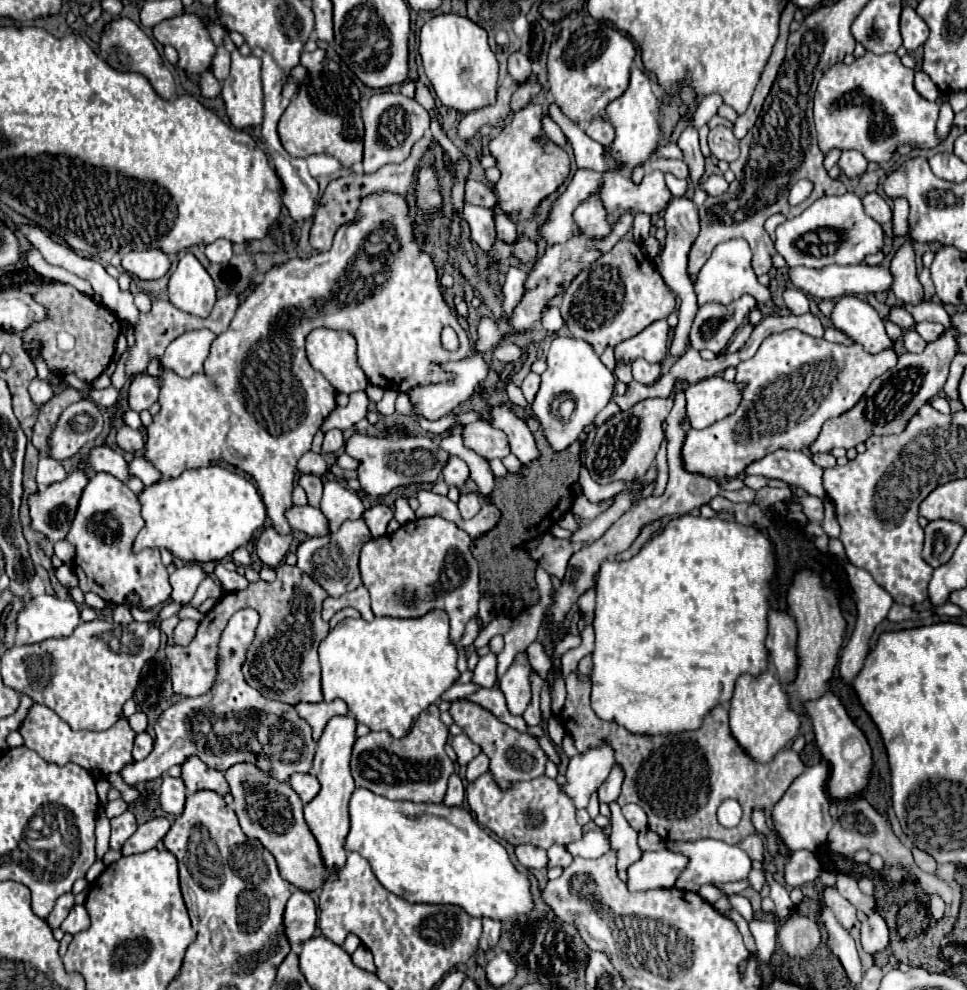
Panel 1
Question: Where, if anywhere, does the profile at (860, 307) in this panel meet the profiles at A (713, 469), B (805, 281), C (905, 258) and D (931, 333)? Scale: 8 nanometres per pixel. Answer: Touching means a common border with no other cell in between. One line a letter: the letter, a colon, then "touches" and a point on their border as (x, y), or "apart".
A: touches (869, 351)
B: touches (845, 295)
C: apart
D: apart

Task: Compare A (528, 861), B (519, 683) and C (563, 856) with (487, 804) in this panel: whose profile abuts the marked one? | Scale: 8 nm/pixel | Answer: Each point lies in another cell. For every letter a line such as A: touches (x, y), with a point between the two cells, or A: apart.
A: touches (532, 845)
B: apart
C: touches (557, 844)

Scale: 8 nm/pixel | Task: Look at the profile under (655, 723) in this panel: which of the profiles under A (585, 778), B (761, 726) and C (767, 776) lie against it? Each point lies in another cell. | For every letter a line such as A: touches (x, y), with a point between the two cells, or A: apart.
A: apart
B: touches (739, 677)
C: touches (640, 734)

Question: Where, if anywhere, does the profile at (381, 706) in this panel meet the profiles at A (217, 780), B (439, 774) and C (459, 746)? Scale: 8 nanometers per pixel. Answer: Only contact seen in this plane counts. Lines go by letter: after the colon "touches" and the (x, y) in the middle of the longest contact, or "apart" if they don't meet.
A: apart
B: touches (410, 728)
C: apart

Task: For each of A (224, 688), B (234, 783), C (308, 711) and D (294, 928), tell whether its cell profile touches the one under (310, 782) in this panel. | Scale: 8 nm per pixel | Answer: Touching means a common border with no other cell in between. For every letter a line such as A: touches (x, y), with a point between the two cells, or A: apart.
A: touches (299, 772)
B: touches (295, 792)
C: apart
D: apart

